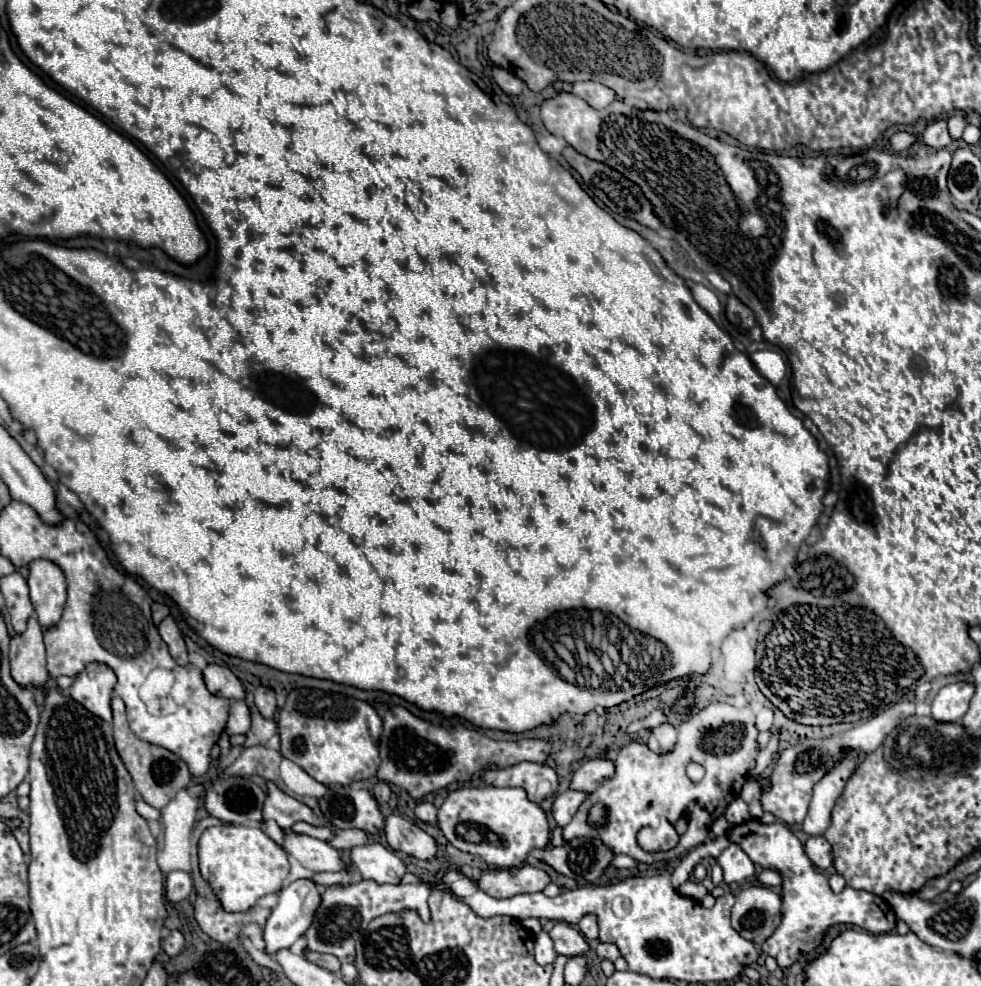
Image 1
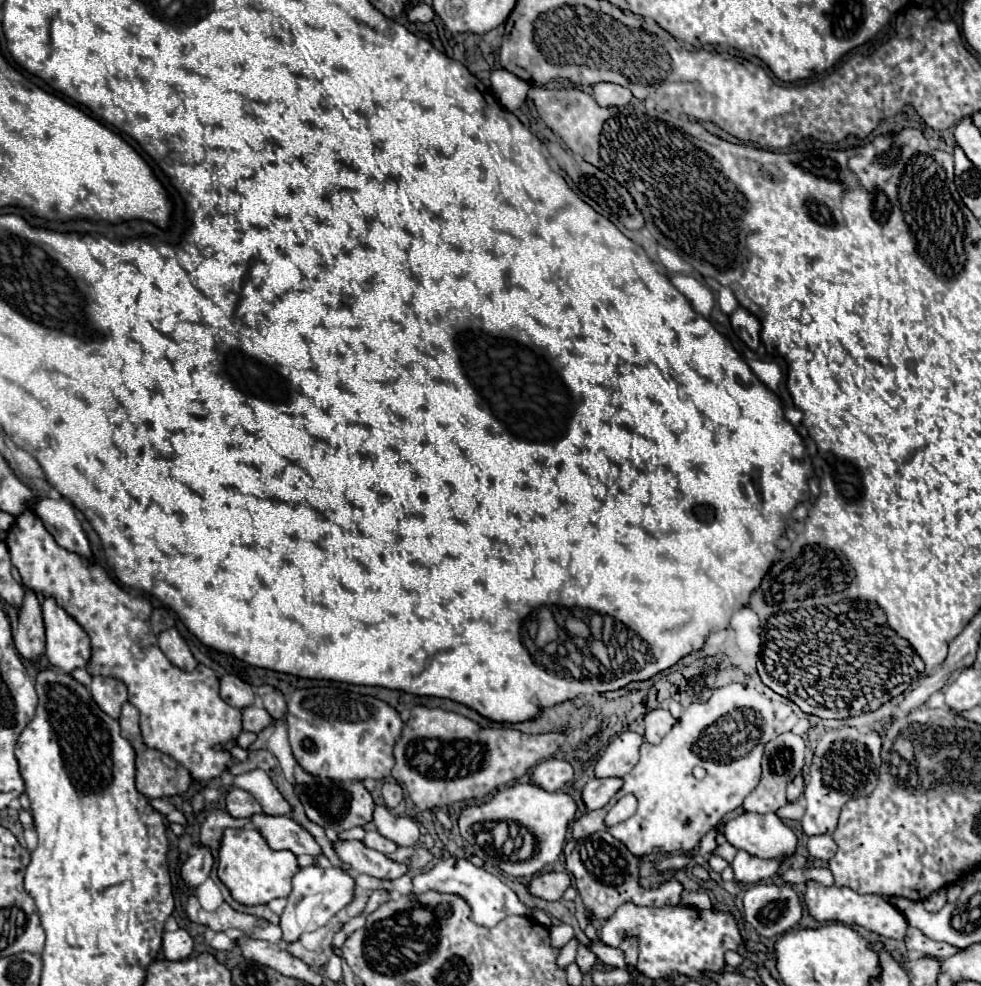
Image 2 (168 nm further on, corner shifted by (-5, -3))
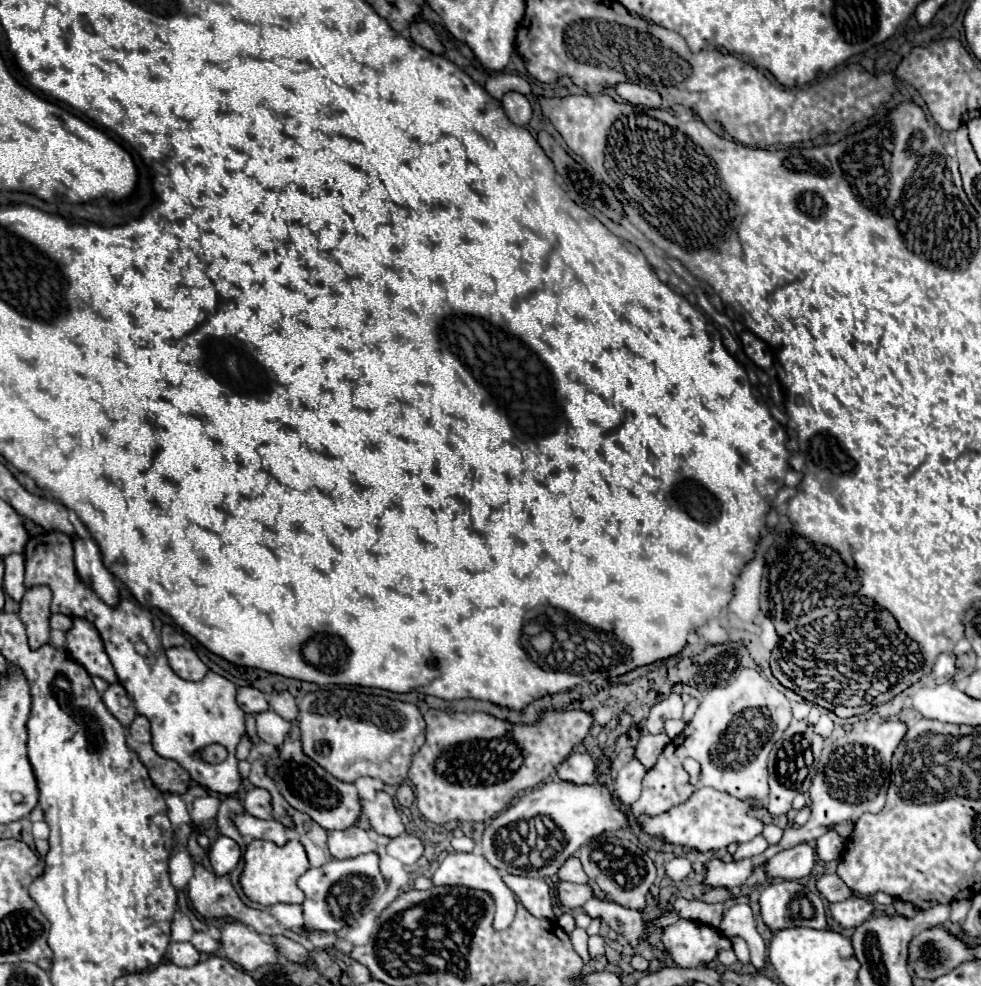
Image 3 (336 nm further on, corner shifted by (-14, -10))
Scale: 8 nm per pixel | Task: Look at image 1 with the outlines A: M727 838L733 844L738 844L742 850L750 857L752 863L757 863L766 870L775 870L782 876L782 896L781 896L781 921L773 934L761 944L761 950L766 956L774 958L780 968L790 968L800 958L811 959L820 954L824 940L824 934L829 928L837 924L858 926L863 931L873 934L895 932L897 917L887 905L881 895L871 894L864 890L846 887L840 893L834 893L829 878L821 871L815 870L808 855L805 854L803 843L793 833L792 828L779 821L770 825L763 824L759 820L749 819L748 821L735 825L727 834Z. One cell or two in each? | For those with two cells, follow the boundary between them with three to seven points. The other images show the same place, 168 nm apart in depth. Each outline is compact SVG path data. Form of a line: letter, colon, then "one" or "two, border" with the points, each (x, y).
A: one

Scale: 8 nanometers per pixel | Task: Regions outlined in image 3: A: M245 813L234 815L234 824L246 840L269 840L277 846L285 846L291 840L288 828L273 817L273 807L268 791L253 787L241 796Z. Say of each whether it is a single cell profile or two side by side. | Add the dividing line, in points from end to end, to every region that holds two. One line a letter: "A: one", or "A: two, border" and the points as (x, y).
A: two, border (245, 813), (247, 812), (261, 818), (272, 817)

